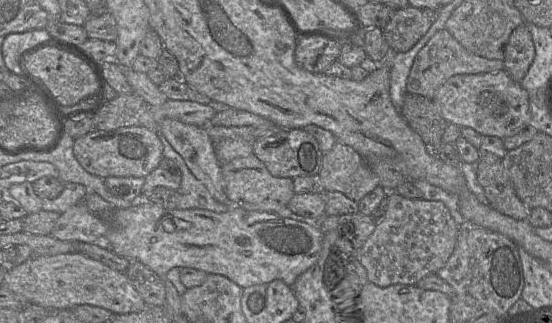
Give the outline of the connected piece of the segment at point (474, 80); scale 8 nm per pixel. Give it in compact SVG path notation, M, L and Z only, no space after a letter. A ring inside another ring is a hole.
M505 70L454 75L439 87L432 100L448 123L472 128L483 136L510 137L531 120L528 92Z

